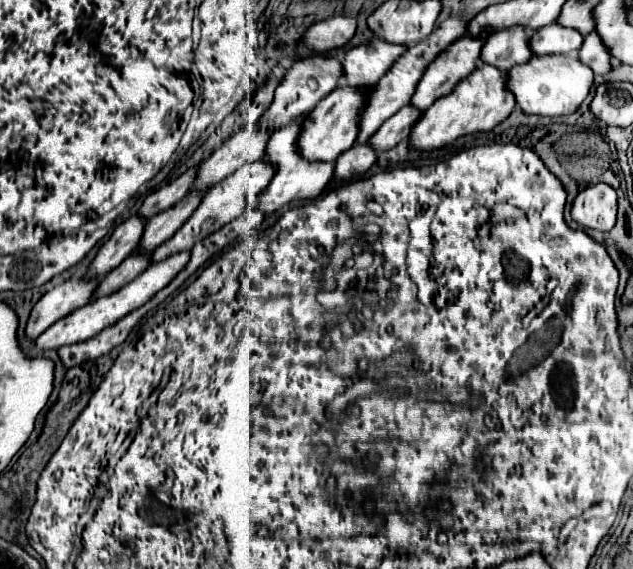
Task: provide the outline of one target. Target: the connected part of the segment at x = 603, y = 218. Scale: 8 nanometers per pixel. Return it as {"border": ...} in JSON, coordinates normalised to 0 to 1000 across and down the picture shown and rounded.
{"border":[[[943,322],[927,332],[921,332],[905,357],[902,381],[918,399],[943,402],[943,406],[962,406],[972,395],[975,378],[975,343],[965,325]]]}

